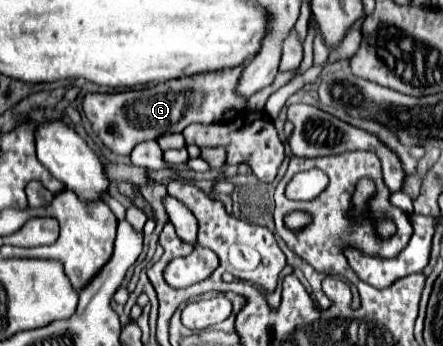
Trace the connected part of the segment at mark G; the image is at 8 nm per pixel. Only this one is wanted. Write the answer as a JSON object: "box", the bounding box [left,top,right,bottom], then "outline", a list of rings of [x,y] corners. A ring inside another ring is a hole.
{"box":[82,68,246,154],"outline":[[[240,68],[230,72],[210,72],[210,76],[190,76],[186,80],[170,80],[144,90],[128,90],[114,94],[86,94],[82,100],[84,114],[96,136],[116,154],[130,154],[132,148],[146,140],[156,140],[160,134],[182,132],[188,124],[220,122],[228,108],[244,110],[246,100],[234,92]]]}

